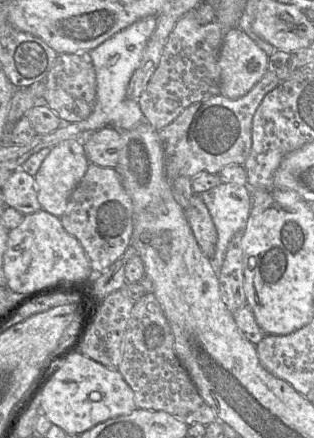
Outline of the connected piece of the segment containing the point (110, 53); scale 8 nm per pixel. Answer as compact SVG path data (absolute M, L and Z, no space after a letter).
M156 16L139 19L90 51L96 74L96 100L91 114L77 123L82 132L93 133L104 127L132 130L145 120L137 100L129 99L126 91L134 71L140 64L147 42L156 28L156 23Z

